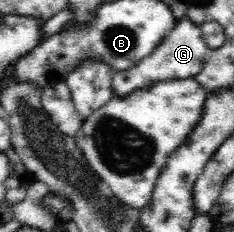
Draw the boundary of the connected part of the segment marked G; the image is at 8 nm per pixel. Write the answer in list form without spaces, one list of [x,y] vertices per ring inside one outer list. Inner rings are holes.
[[[187,16],[177,19],[173,29],[170,30],[161,44],[152,51],[152,54],[145,56],[129,69],[114,72],[114,94],[125,95],[142,88],[142,86],[148,86],[152,82],[158,82],[158,80],[195,77],[202,70],[211,50],[202,36],[202,29],[198,23]]]

